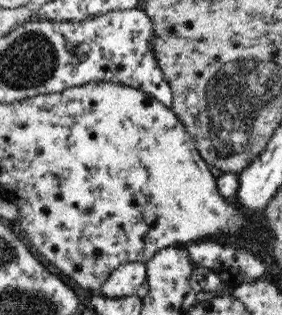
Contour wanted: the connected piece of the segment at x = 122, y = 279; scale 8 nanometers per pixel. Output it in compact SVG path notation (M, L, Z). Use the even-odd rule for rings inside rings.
M128 262L116 268L101 286L101 297L121 298L137 294L137 290L146 281L146 265L141 262Z

